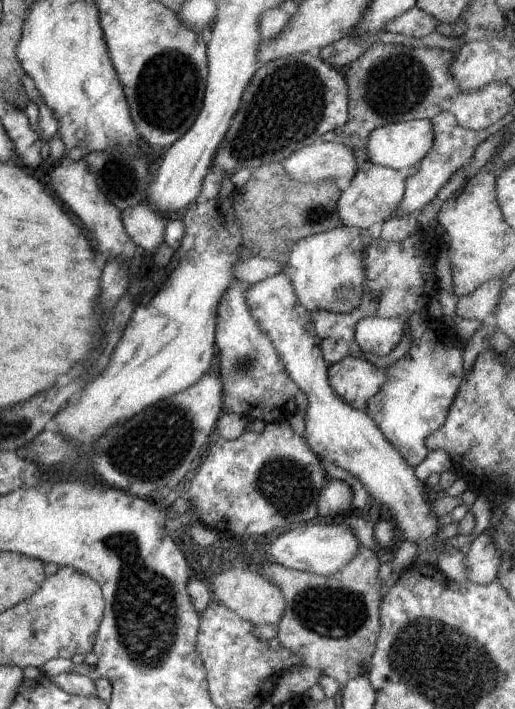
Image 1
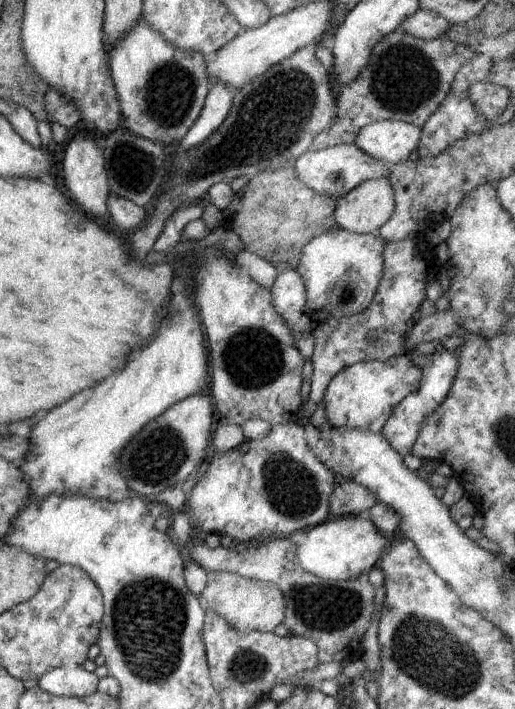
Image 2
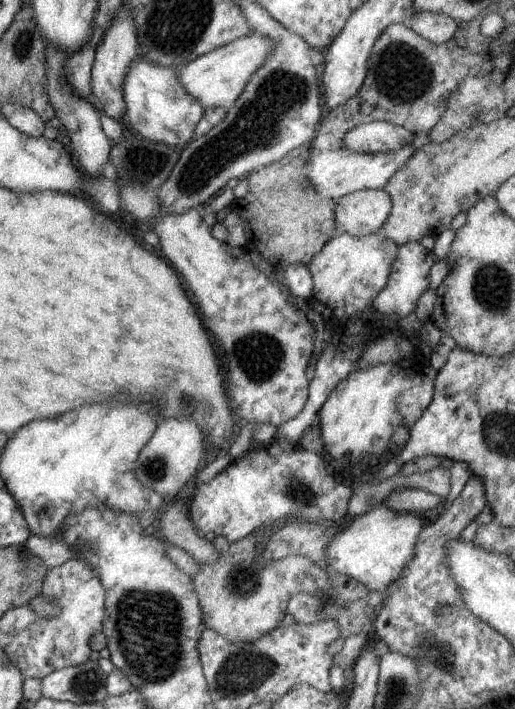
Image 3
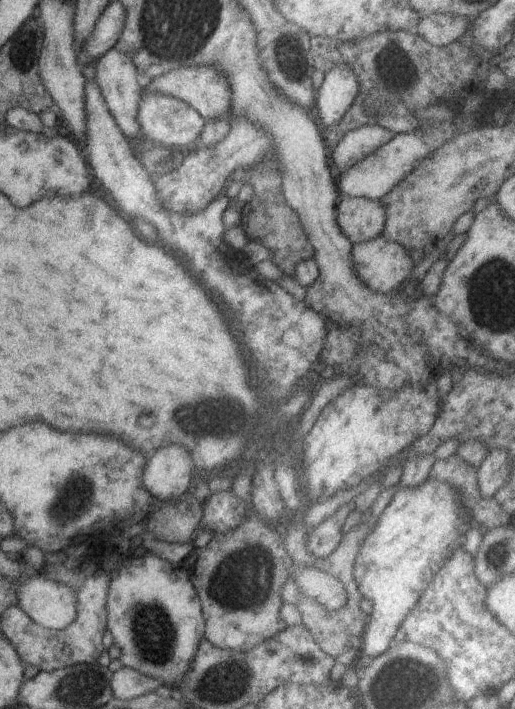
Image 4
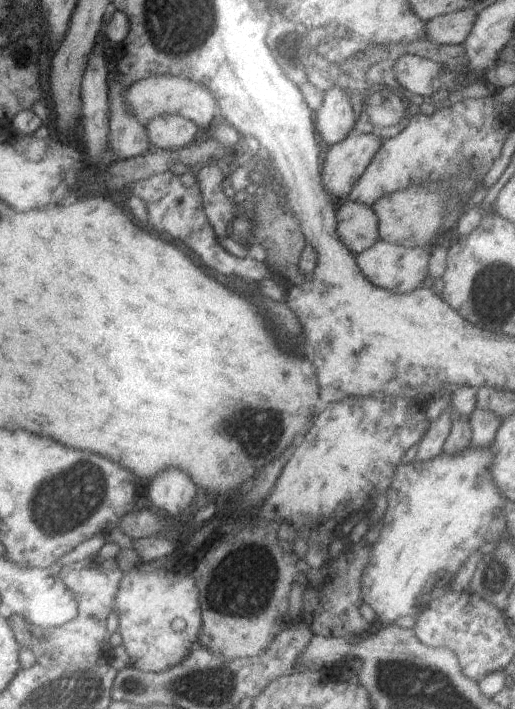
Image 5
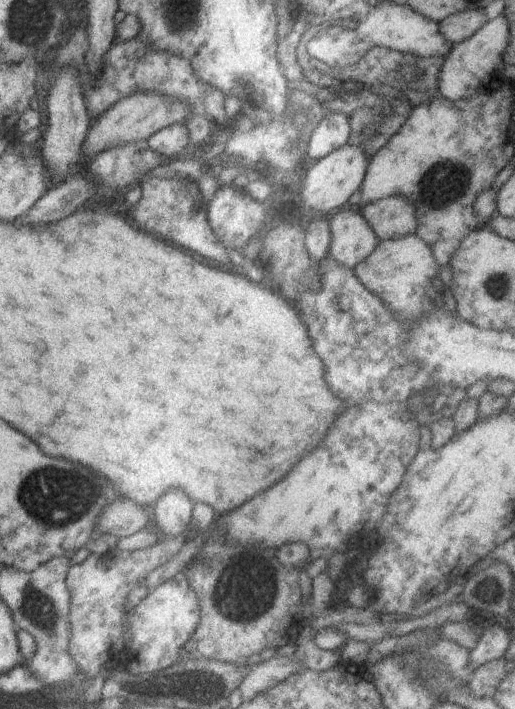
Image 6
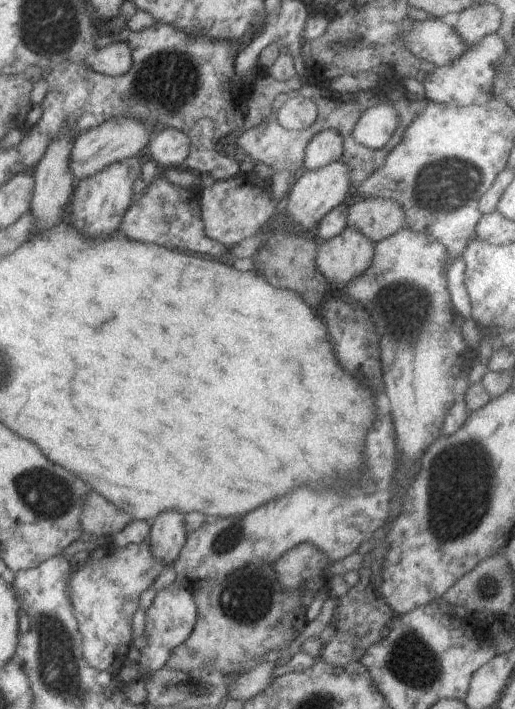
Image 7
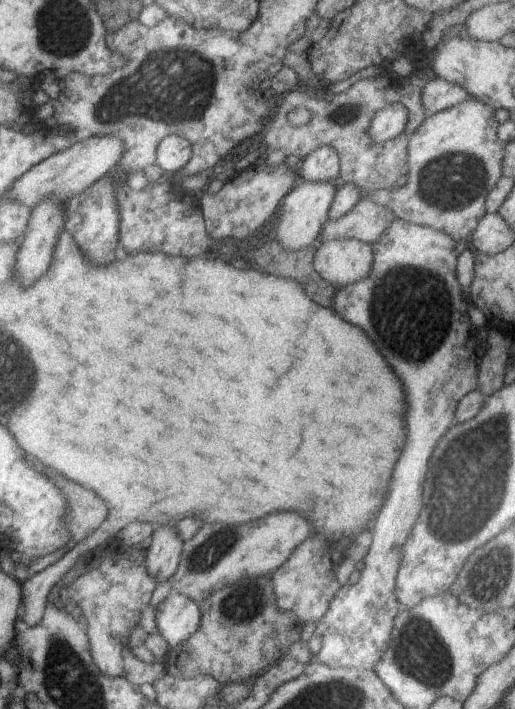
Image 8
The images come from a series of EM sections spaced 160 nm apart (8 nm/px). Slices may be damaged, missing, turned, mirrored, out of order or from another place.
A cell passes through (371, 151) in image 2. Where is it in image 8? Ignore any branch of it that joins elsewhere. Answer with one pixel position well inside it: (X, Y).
(304, 211)

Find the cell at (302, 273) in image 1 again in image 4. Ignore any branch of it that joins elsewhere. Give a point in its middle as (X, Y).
(383, 266)

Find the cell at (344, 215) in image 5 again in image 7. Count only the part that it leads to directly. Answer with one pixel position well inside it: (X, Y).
(341, 260)

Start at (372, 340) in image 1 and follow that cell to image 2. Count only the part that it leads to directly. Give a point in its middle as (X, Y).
(439, 366)

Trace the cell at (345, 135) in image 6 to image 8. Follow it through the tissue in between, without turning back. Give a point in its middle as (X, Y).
(322, 165)

